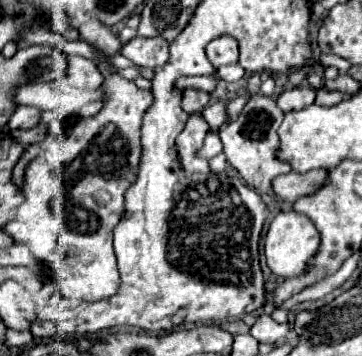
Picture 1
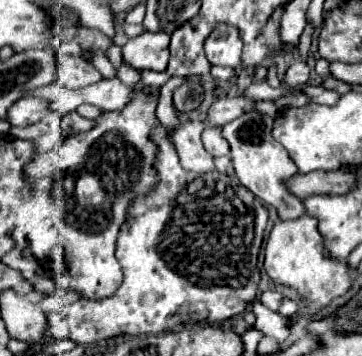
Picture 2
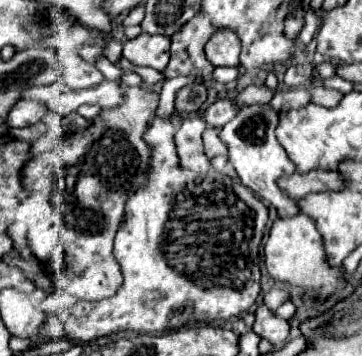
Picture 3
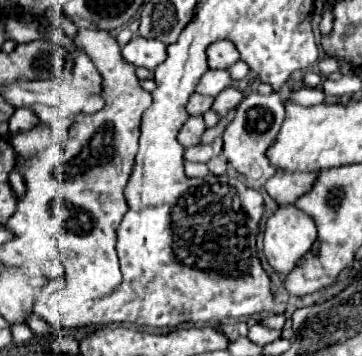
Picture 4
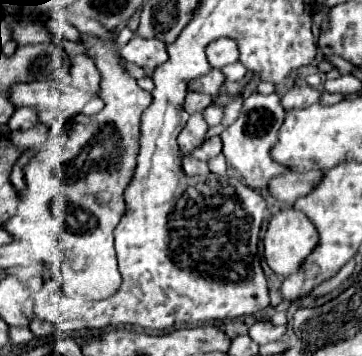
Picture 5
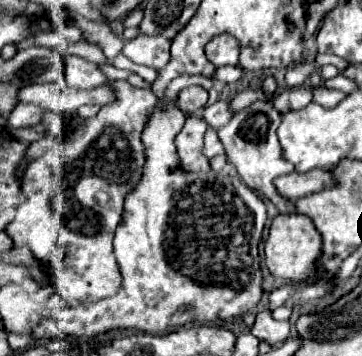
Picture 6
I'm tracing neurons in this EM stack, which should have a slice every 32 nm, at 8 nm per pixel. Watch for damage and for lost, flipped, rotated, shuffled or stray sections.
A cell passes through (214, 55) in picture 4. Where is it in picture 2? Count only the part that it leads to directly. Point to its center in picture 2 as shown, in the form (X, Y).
(223, 48)

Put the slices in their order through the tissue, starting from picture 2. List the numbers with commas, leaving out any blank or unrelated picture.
2, 3, 6, 1, 5, 4

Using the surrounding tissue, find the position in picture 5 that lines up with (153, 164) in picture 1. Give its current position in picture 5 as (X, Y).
(153, 164)

